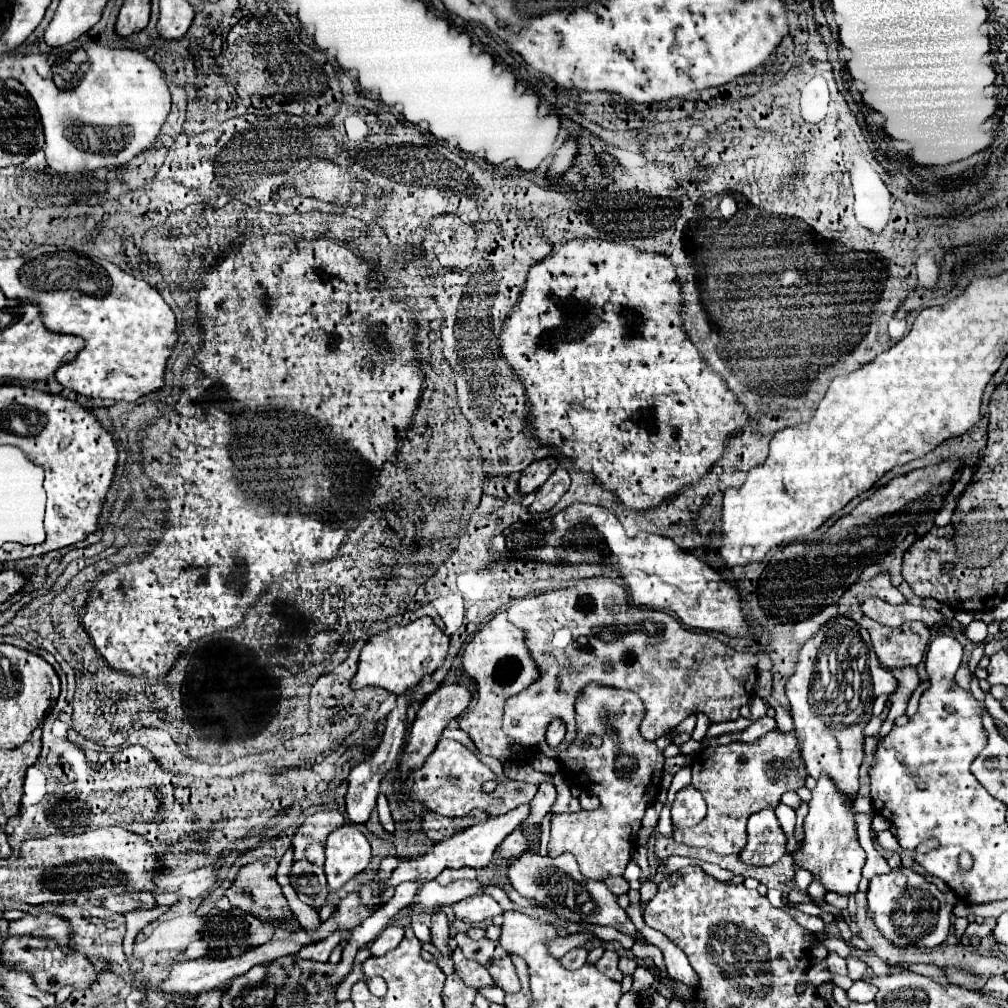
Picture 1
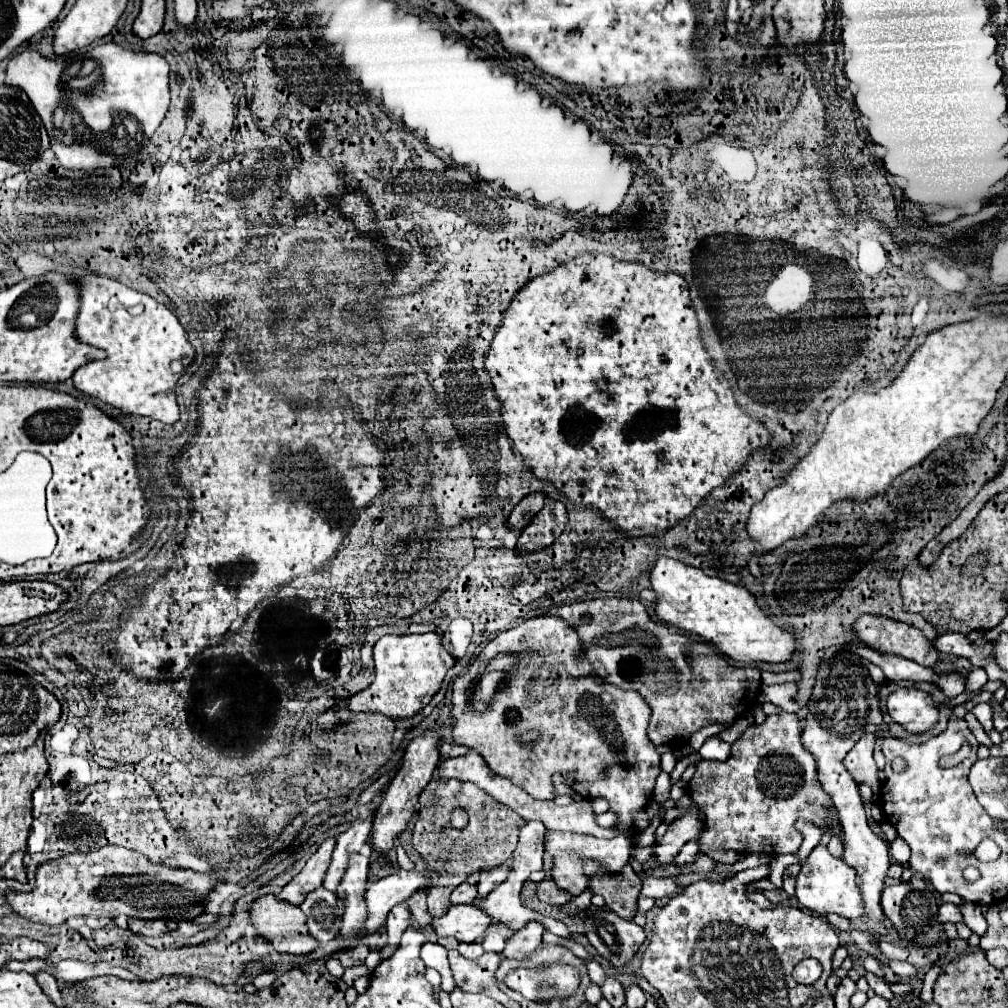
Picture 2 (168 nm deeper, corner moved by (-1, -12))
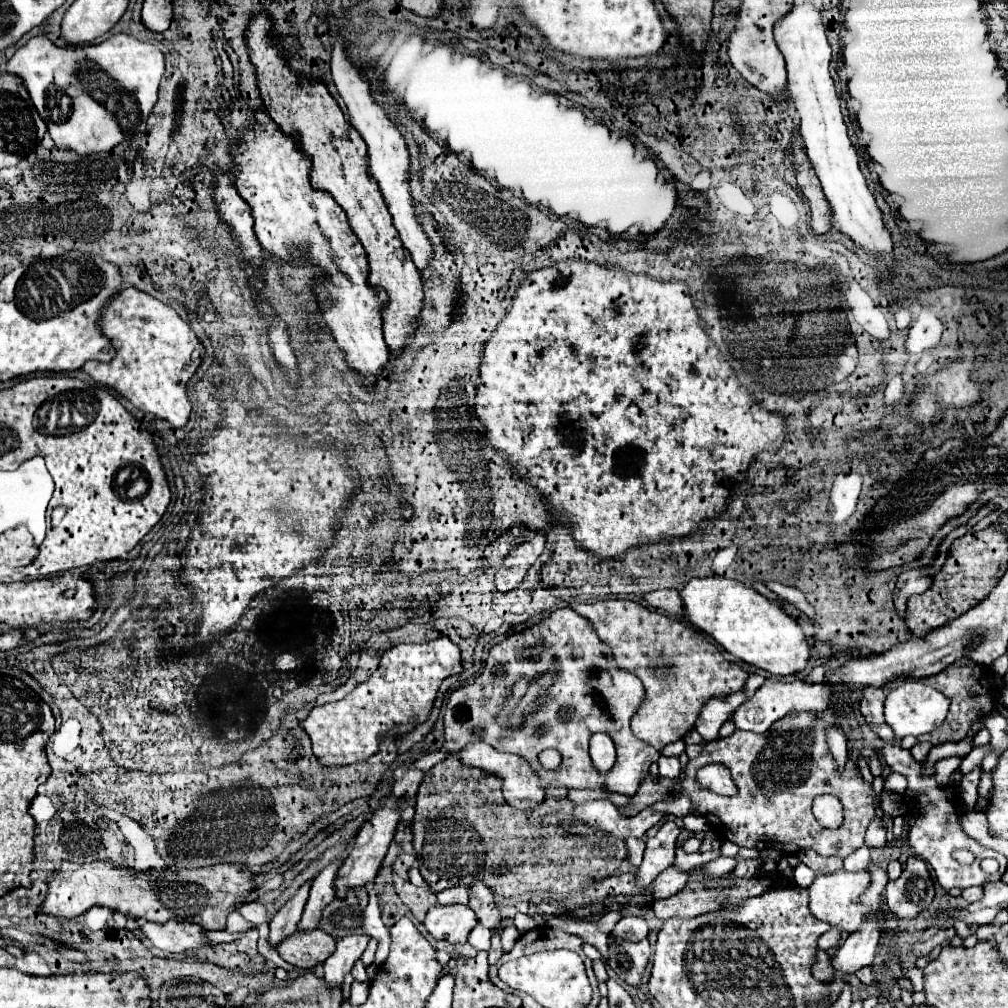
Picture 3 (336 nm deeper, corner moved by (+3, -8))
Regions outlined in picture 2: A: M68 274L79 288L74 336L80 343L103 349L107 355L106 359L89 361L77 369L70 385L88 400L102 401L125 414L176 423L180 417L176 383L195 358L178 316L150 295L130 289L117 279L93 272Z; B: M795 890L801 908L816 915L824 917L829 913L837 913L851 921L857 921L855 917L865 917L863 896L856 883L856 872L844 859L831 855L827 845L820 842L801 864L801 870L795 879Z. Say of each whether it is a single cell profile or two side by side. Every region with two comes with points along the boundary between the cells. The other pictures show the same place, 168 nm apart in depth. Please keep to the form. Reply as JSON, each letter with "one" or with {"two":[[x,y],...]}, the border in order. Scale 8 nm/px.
{"A":"one","B":"one"}

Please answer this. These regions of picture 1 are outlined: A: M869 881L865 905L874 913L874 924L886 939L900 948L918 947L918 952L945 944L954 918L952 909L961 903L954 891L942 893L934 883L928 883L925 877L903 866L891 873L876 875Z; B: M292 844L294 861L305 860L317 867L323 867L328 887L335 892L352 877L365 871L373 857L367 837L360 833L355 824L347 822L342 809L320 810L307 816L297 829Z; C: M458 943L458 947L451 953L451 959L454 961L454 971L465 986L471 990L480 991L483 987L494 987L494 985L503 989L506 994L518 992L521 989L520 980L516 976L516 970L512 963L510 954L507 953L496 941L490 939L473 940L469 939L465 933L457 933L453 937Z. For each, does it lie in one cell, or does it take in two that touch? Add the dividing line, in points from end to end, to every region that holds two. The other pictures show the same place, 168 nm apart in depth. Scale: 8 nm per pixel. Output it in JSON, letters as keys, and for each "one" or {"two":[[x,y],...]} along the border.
{"A":"one","B":{"two":[[346,821],[326,838],[323,866]]},"C":{"two":[[457,948],[467,958],[478,962],[487,971],[495,984]]}}

